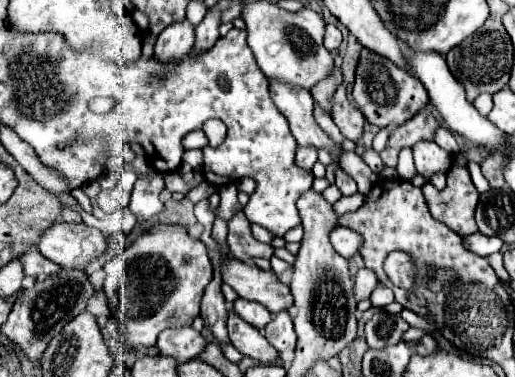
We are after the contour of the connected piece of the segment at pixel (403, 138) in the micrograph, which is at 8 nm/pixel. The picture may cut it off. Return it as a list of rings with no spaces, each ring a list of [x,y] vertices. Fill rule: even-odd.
[[[420,111],[414,118],[410,118],[408,122],[404,122],[402,126],[398,126],[392,136],[390,142],[386,146],[384,152],[380,152],[380,158],[386,166],[396,166],[398,162],[398,152],[404,146],[414,146],[420,140],[432,140],[434,138],[434,130],[439,128],[441,124],[433,117],[432,114]]]

